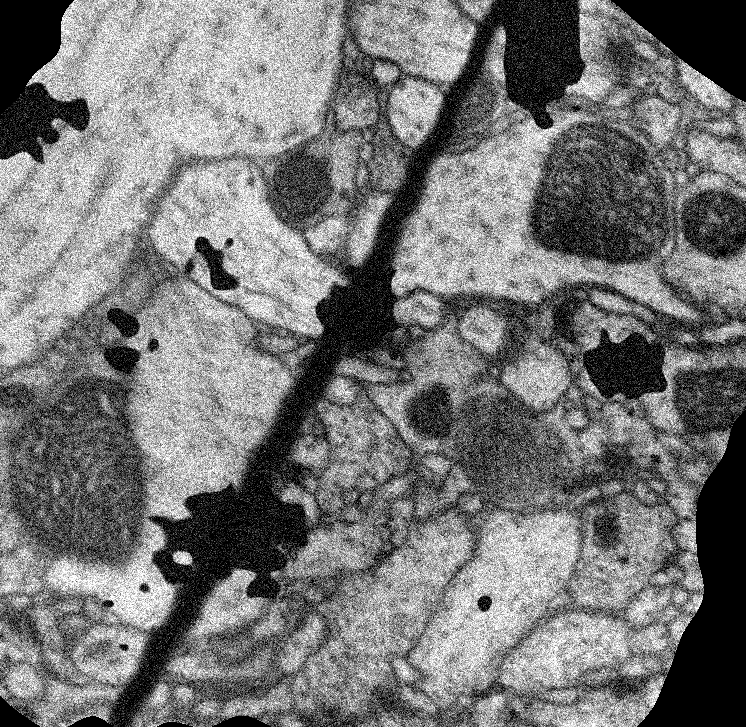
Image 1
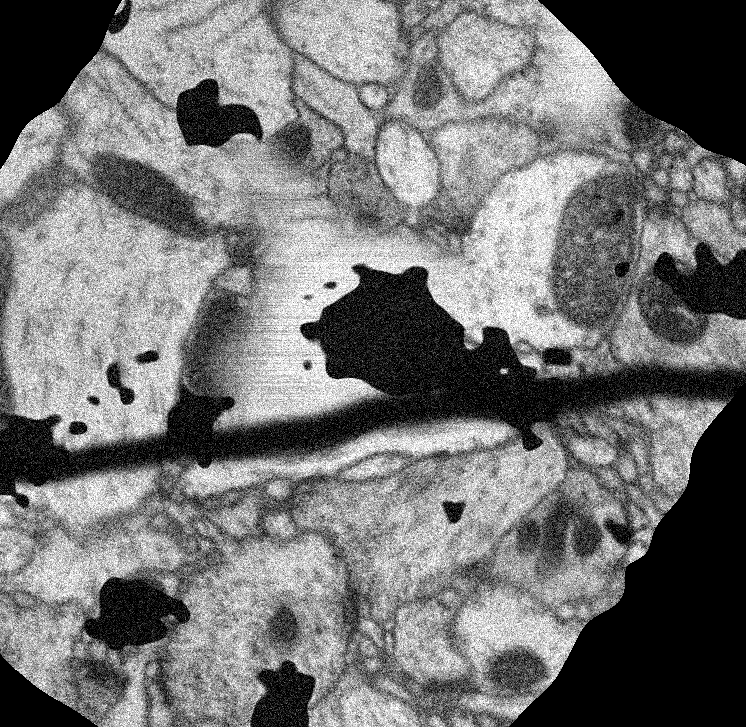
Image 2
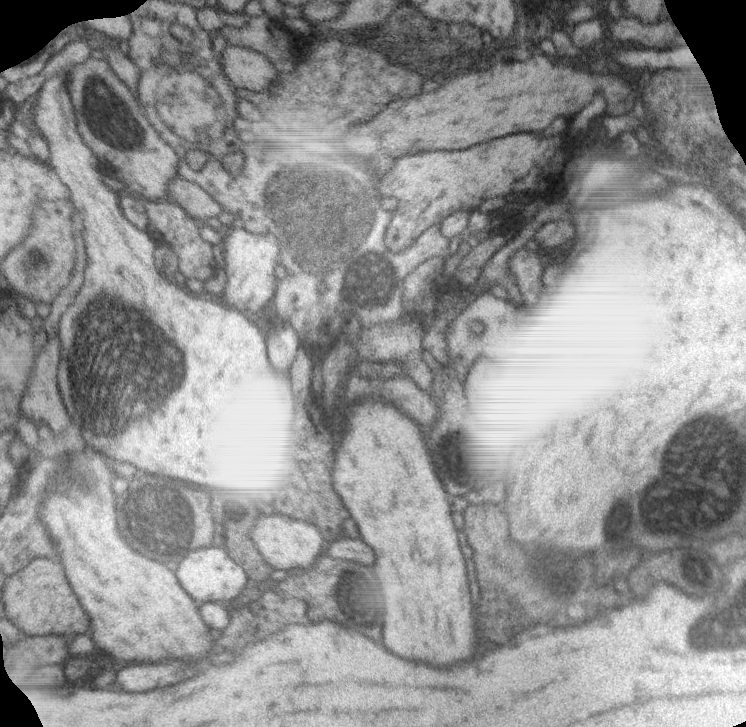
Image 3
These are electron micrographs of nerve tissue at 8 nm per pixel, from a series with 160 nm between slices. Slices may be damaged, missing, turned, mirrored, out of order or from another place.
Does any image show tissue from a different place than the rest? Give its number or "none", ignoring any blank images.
none

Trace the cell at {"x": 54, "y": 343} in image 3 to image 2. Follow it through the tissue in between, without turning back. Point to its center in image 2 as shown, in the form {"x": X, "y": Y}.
{"x": 685, "y": 162}

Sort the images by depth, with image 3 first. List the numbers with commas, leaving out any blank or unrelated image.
3, 1, 2

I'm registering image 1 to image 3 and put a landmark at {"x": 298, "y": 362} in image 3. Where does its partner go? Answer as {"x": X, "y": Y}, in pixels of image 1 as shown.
{"x": 427, "y": 322}

